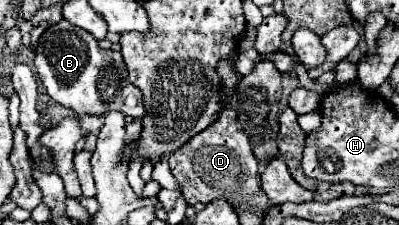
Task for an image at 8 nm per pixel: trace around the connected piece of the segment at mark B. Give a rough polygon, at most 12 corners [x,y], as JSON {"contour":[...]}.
{"contour":[[50,25],[34,65],[74,113],[146,115],[122,55],[80,27]]}

